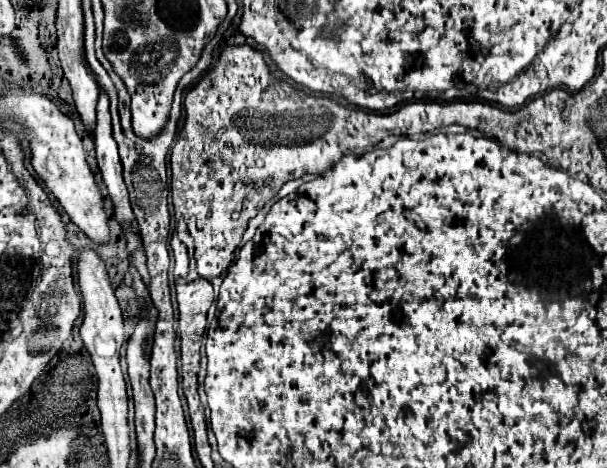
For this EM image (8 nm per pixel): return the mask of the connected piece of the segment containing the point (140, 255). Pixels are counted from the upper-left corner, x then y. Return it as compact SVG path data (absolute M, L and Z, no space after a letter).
M143 247L135 249L135 253L131 253L131 257L133 257L133 263L135 263L135 269L139 271L139 275L141 275L143 283L145 283L145 287L147 287L151 277L149 277L149 273L147 273L147 265L145 265L145 253L143 253Z

